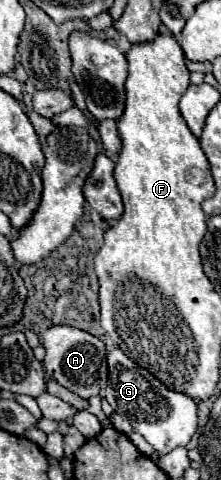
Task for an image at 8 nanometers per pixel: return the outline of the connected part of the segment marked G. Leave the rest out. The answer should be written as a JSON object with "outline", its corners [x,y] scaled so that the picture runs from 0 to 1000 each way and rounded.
{"outline":[[[543,725],[489,733],[489,804],[471,813],[471,829],[516,850],[525,863],[570,867],[615,900],[633,900],[670,925],[706,933],[724,946],[760,946],[805,929],[842,929],[869,904],[896,892],[896,846],[869,825],[833,817],[787,817],[751,808],[706,783],[688,783],[661,767],[597,754]]]}

